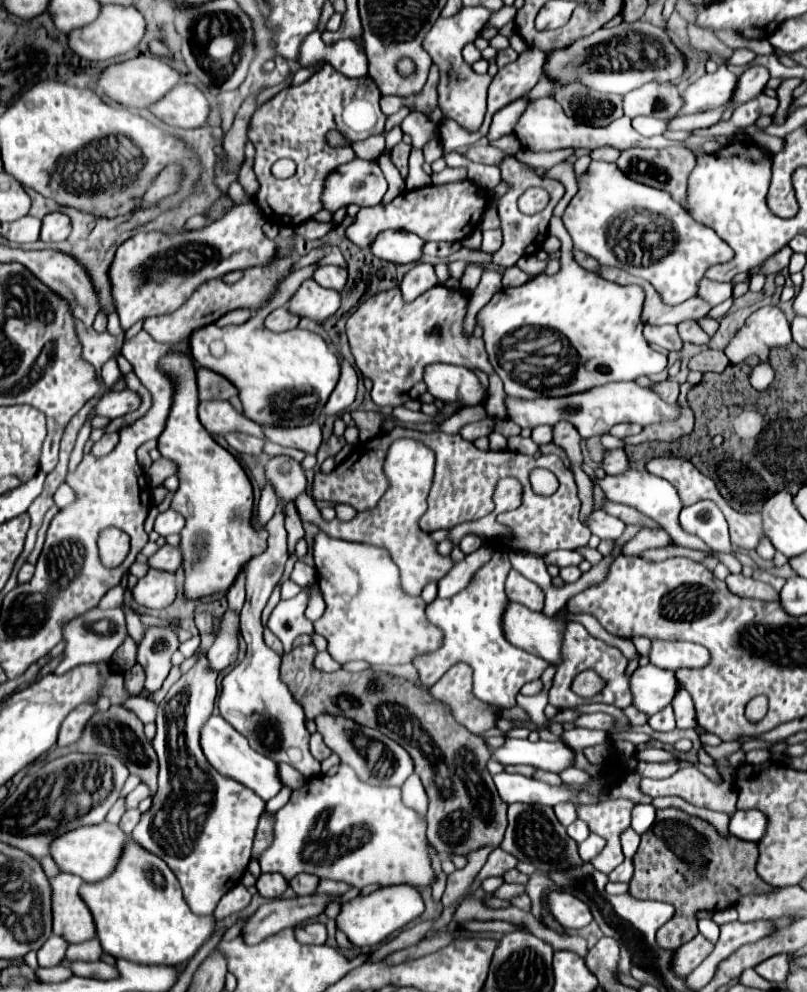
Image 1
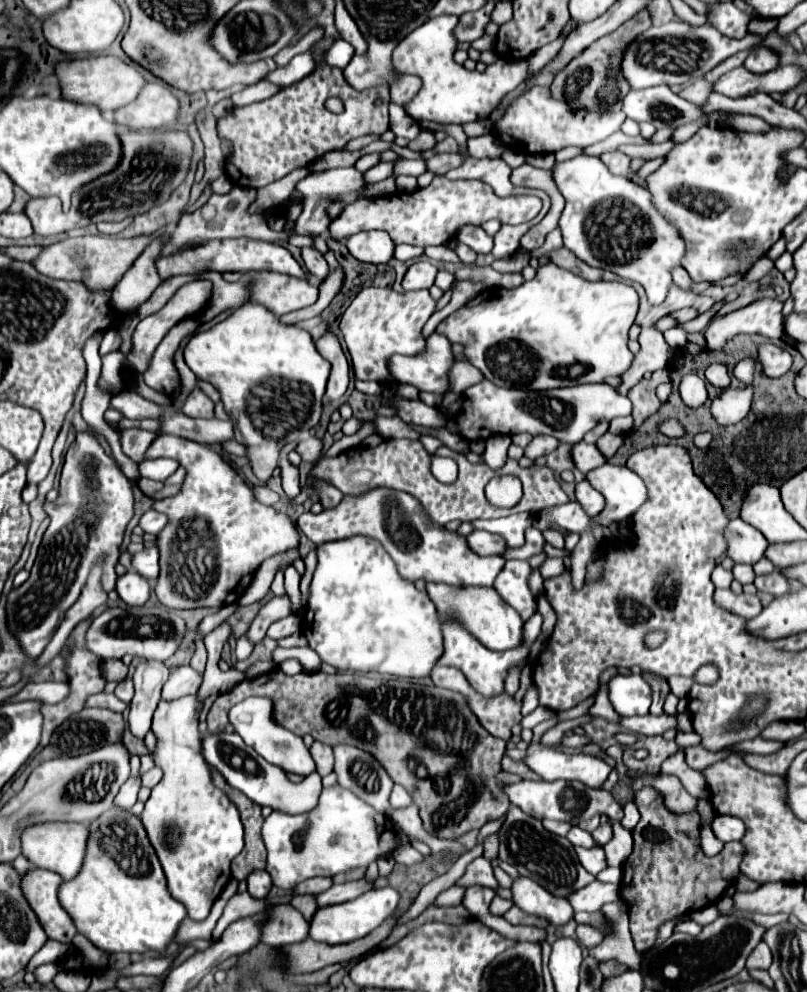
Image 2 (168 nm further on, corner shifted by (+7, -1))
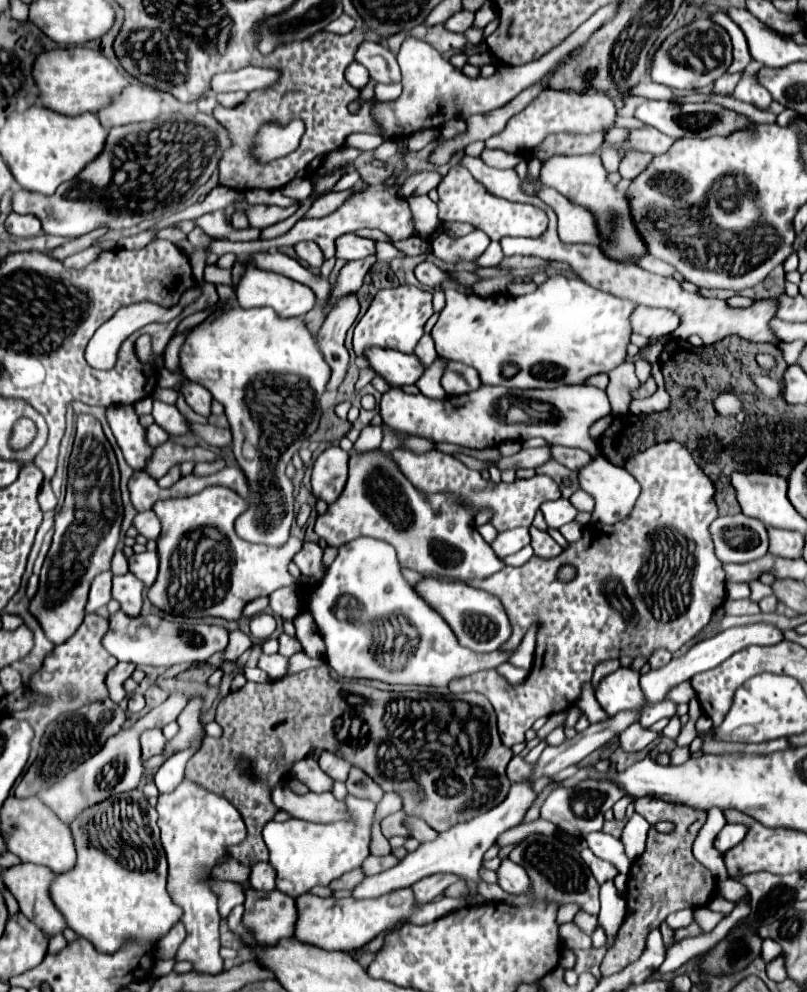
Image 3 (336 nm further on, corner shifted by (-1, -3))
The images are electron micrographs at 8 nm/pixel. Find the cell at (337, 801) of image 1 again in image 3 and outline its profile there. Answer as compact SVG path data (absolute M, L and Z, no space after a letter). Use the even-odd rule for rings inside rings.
M346 796L348 810L352 812L350 822L334 824L314 824L306 820L292 818L288 822L268 822L264 828L264 842L270 850L270 864L276 870L276 888L290 898L310 892L314 886L328 886L332 880L340 878L352 868L358 868L370 846L370 826L376 804L372 800Z

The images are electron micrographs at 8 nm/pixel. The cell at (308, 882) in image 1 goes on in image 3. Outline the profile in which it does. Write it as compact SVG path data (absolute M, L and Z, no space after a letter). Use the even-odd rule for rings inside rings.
M354 868L354 870L346 872L342 878L334 880L334 882L330 884L330 888L332 888L332 890L354 890L364 878L366 878L364 870L362 870L362 868Z

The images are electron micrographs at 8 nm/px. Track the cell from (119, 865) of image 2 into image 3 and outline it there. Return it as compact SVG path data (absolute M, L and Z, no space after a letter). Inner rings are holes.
M130 790L126 794L110 796L96 806L86 808L78 814L68 826L72 830L74 846L76 846L76 864L72 870L58 874L50 884L50 898L54 906L64 916L68 928L72 928L78 936L86 938L98 952L112 954L126 940L136 938L140 944L160 940L176 922L180 922L182 908L172 902L166 892L166 876L168 864L166 854L160 844L160 830L156 826L158 814L142 794L142 790Z

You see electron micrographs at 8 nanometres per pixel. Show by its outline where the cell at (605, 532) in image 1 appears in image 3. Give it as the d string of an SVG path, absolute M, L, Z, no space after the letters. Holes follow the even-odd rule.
M566 498L544 502L540 506L540 510L544 512L544 518L546 518L546 522L548 522L550 528L560 528L560 526L564 526L568 522L574 522L574 518L578 514L578 510Z

